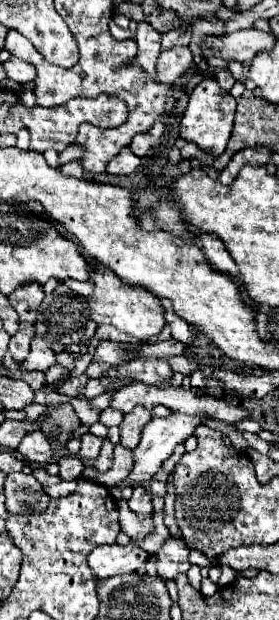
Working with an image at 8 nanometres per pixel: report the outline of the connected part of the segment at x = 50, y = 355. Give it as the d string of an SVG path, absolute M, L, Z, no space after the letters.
M35 334L33 340L31 340L29 356L21 364L21 370L27 370L27 372L33 372L33 370L45 372L47 368L51 368L51 364L57 364L55 362L55 352L51 350L51 344L45 342L45 338Z

